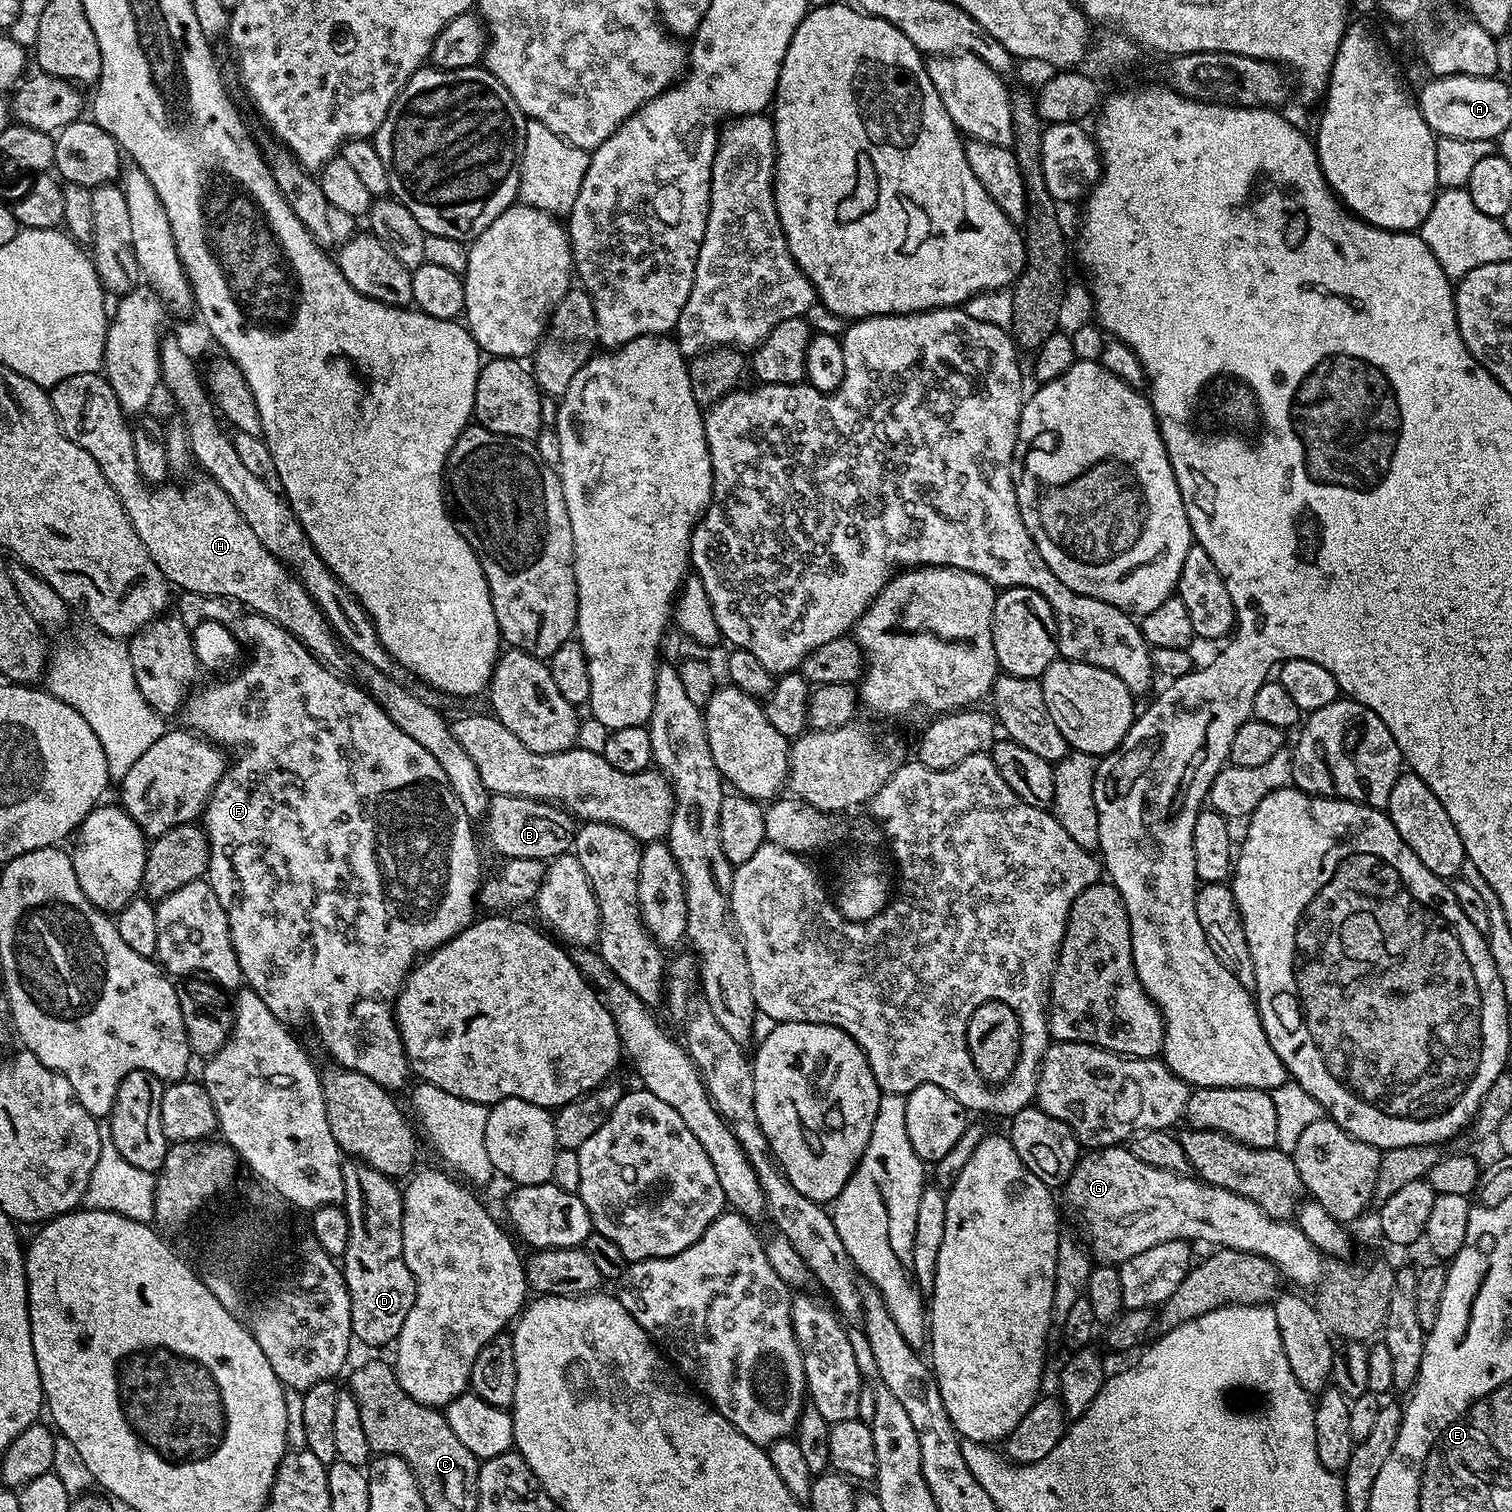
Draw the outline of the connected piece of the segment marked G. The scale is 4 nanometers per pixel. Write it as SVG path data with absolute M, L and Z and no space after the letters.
M1124 1146L1085 1151L1072 1167L1072 1173L1062 1185L1062 1191L1063 1207L1065 1204L1076 1215L1076 1220L1084 1231L1083 1239L1091 1259L1100 1264L1125 1264L1130 1258L1134 1258L1134 1254L1142 1254L1142 1250L1150 1250L1150 1246L1158 1246L1162 1242L1201 1240L1204 1244L1212 1244L1211 1246L1264 1256L1278 1266L1287 1279L1289 1276L1294 1283L1301 1284L1304 1288L1311 1289L1319 1285L1324 1274L1325 1257L1320 1249L1314 1246L1314 1242L1306 1238L1299 1224L1270 1218L1270 1214L1250 1202L1250 1198L1242 1198L1242 1194L1234 1194L1225 1188L1205 1184L1188 1174L1171 1172L1142 1162L1142 1158L1134 1158L1134 1154Z

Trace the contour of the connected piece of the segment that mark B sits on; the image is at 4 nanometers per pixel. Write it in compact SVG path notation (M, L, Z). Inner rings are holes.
M493 795L488 801L488 811L483 817L482 825L488 831L488 840L492 843L492 848L496 852L501 852L501 857L513 860L514 858L534 858L535 860L543 860L545 862L554 859L556 856L563 856L573 847L576 838L576 829L578 827L577 821L574 819L572 813L565 812L563 808L547 803L542 800L531 800L530 798L522 798L521 796L497 796Z

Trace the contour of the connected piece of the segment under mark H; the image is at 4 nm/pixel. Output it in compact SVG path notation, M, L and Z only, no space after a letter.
M100 372L74 374L74 378L66 378L54 385L50 389L50 395L60 429L64 431L66 438L82 446L82 450L86 450L86 454L90 454L90 458L98 462L102 474L106 474L106 482L114 486L114 494L118 494L134 530L138 530L138 538L142 538L146 550L150 550L150 558L154 558L158 570L162 570L169 585L176 587L177 584L177 589L185 592L235 600L249 613L270 618L287 632L294 634L323 664L337 666L336 664L343 662L344 656L340 653L341 641L319 606L312 600L299 579L293 575L288 565L275 557L258 540L257 535L247 525L246 518L218 482L201 478L202 480L190 481L185 488L175 488L172 482L153 486L144 480L135 462L134 428L128 425L131 424L129 417L125 416L114 390Z

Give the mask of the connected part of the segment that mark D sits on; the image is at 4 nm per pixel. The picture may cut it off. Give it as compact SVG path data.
M355 1158L344 1160L342 1178L342 1207L350 1222L350 1238L342 1257L342 1271L350 1294L352 1335L368 1348L380 1348L396 1341L416 1297L416 1283L402 1254L402 1188L393 1177Z

